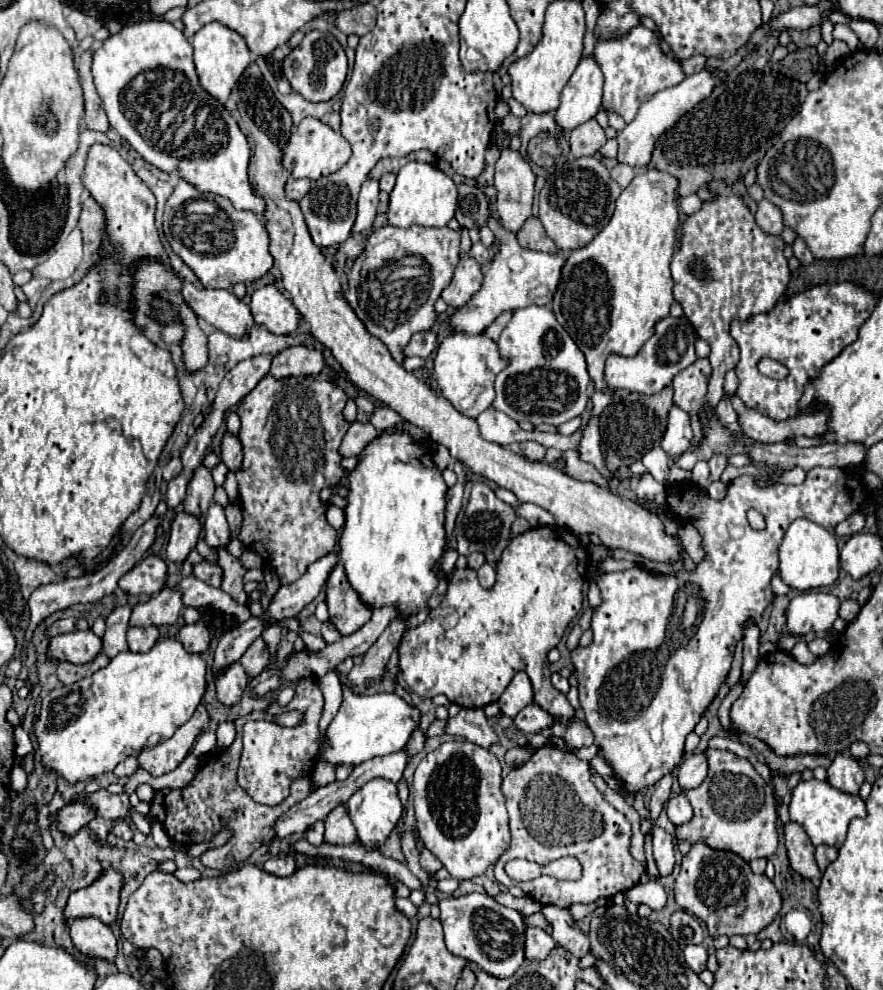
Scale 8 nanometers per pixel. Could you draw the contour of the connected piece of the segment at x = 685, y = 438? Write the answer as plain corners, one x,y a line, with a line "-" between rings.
672,405
668,413
668,427
662,439
662,447
668,455
682,455
690,447
692,429
690,429
690,413
682,411
678,405

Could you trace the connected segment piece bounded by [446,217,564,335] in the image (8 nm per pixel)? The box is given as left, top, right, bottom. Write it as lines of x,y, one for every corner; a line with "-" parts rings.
490,217
488,227
494,231
496,239
502,243
502,249
498,257
488,265
482,287
466,307
460,307
454,315
446,319
446,325
452,331
462,331
468,335
478,335
482,333
502,311
516,311
528,305
548,305
552,301
552,295
558,287
560,281
560,271
564,265
564,255
556,253
538,253
530,249
522,249
516,241
516,237
504,229
500,229
500,223

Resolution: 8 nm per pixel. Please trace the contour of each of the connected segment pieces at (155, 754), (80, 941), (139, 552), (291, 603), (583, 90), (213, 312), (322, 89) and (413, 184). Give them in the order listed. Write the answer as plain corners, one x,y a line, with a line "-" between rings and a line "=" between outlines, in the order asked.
198,705
194,715
182,727
178,727
178,731
170,739
162,741
152,749
144,749
138,755
142,769
146,769
154,777
174,771
182,763
182,759
188,755
190,747
194,745
194,739
202,731
206,731
208,725
210,725
210,713
206,711
204,705
=
94,917
74,919
70,923
70,937
74,947
86,957
100,957
106,961
114,961
118,953
114,933
100,919
=
152,515
142,527
138,527
138,531
126,543
126,547
104,569
96,571
96,575
84,575
84,577
78,577
78,579
64,579
64,581
58,581
58,583
40,585
28,599
28,607
30,607
30,615
32,615
32,619
30,619
32,627
42,623
48,615
52,615
56,611
68,609
68,607
72,607
76,603
94,603
94,601
100,601
106,595
112,595
116,591
116,587
118,587
118,579
124,573
128,573
136,565
136,561
140,561
140,557
148,551
148,547
154,543
156,529
158,529
160,523
162,523
162,519
158,515
=
328,553
322,559
316,559
298,581
294,581
292,585
282,585
278,593
272,597
270,609
264,615
264,619
296,617
302,611
302,607
306,607
310,601
318,597
320,589
326,585
326,579
330,571
336,567
336,563
338,553
=
584,55
562,89
560,107
556,109
556,123
570,131
576,125
592,119
602,109
604,75
594,55
=
184,283
182,297
198,317
208,321
212,327
222,329
226,335
246,339
246,331
256,325
250,313
250,305
240,301
228,289
204,289
194,287
192,283
=
310,31
304,35
302,43
294,51
290,51
290,55
286,55
282,63
282,71
296,93
300,93
306,101
318,103
332,99
342,89
348,65
346,65
344,49
332,33
=
410,161
398,171
394,191
390,193
388,225
392,227
446,227
456,211
456,185
438,167
428,163

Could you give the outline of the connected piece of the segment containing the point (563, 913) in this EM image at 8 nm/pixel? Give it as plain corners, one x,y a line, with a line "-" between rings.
542,905
542,913
546,921
552,925
552,937
558,945
566,947
574,957
584,957
590,949
590,941
586,933
578,929
574,919
570,917
568,909
554,907
554,905

